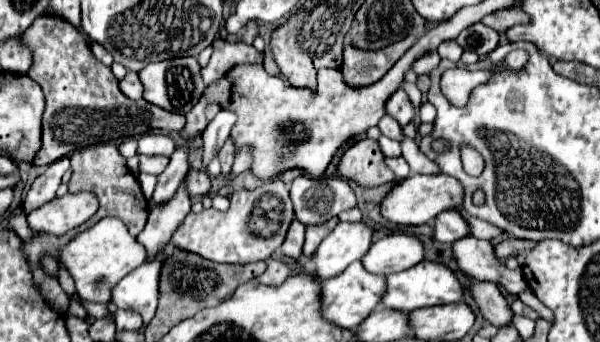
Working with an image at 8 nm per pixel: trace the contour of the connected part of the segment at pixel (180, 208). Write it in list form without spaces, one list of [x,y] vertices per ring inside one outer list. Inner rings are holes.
[[[183,178],[181,190],[173,198],[169,198],[165,206],[153,206],[143,232],[137,236],[137,242],[141,242],[147,250],[147,258],[153,258],[153,254],[161,254],[161,250],[167,248],[173,230],[177,230],[181,218],[185,218],[189,212],[191,212],[191,202]]]

